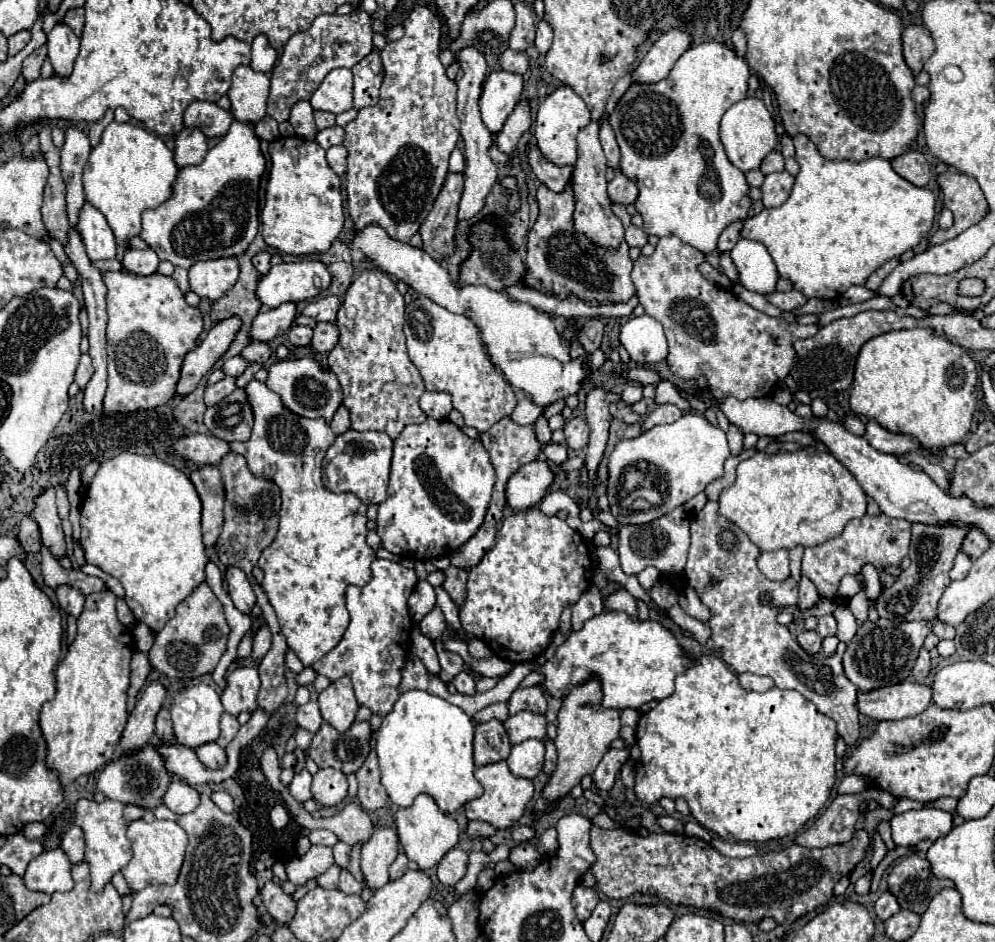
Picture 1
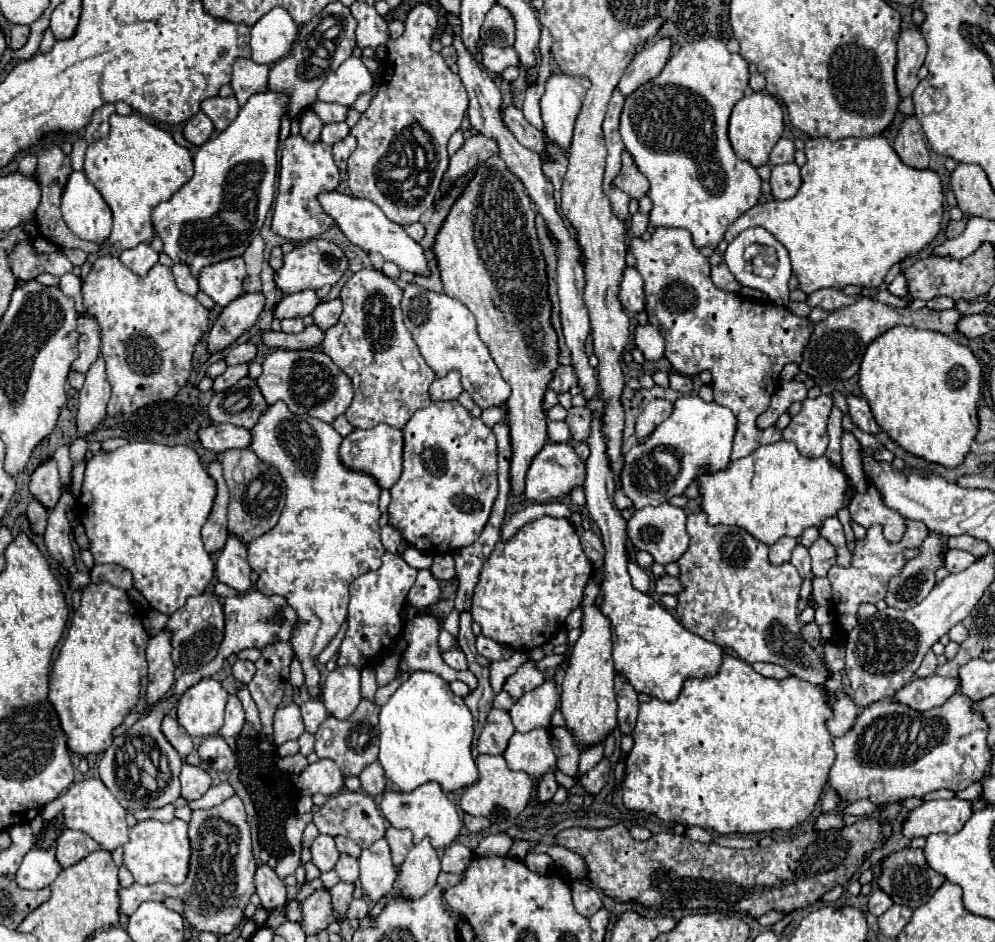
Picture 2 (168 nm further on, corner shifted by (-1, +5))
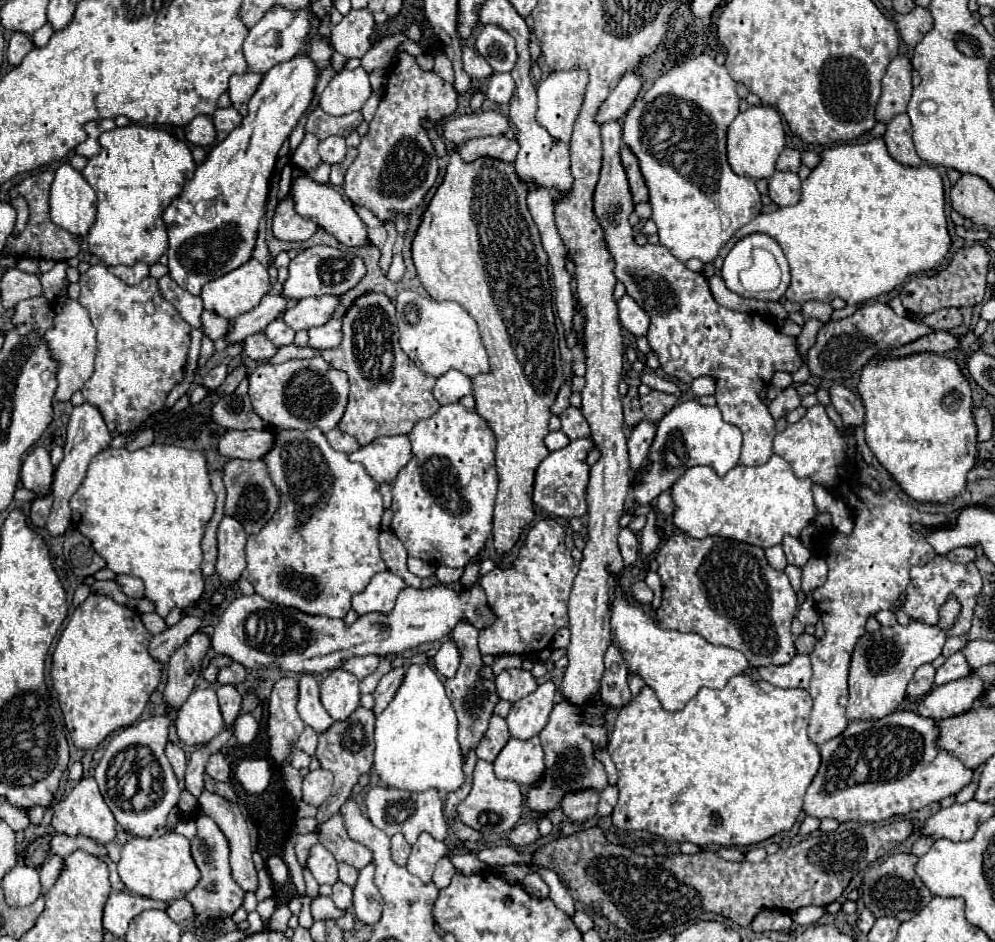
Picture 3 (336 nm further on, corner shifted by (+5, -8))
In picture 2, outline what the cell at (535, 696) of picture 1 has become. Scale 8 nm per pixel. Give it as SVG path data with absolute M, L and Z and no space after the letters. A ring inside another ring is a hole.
M526 661L518 667L514 675L510 675L504 683L504 691L510 693L512 699L520 699L526 691L532 691L544 683L544 675L540 669L536 669L534 661Z

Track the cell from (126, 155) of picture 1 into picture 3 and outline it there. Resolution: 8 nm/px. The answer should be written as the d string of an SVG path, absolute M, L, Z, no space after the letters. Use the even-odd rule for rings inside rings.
M140 124L104 132L100 146L102 152L90 158L82 170L82 176L98 196L96 224L86 238L90 252L106 266L132 266L136 260L154 264L168 250L162 212L194 176L192 154L184 142L168 132Z

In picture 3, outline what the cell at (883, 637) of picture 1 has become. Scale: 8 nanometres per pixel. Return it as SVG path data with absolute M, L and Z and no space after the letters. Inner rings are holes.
M948 598L942 604L938 624L934 626L924 624L922 620L912 620L908 626L900 624L880 626L880 630L864 634L856 642L850 662L850 674L848 674L850 700L846 710L848 720L880 720L886 714L894 712L906 698L906 686L914 676L916 668L940 656L946 632L958 620L960 608L962 606L958 606L958 598Z

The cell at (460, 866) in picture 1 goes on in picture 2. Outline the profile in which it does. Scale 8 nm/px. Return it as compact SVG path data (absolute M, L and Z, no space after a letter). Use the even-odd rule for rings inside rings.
M452 843L444 849L442 855L442 871L444 873L462 873L472 859L472 851L466 849L462 843Z

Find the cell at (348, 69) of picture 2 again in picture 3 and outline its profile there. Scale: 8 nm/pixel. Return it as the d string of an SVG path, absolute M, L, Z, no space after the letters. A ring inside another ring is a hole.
M364 68L338 72L320 96L320 108L330 116L344 116L364 106L372 94L368 72Z

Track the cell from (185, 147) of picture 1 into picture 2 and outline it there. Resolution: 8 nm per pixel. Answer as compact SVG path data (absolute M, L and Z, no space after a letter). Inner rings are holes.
M198 111L194 117L190 117L184 125L184 137L194 145L206 143L210 139L212 131L214 131L214 125L212 125L210 117L204 115L202 111Z

